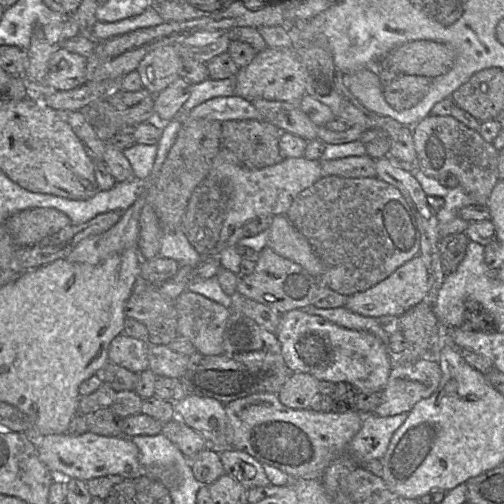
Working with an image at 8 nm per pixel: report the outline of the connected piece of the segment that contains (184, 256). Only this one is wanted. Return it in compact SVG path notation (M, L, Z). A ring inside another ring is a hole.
M181 228L163 233L159 256L173 259L180 265L197 266L204 261L204 257L190 244Z

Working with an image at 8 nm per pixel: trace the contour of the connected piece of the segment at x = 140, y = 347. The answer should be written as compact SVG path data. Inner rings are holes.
M121 333L109 345L109 362L139 374L149 369L148 346L145 340Z

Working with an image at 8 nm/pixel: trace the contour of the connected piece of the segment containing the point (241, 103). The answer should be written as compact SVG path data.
M239 96L217 97L189 111L185 119L206 119L219 122L230 120L263 121L263 115L248 101Z

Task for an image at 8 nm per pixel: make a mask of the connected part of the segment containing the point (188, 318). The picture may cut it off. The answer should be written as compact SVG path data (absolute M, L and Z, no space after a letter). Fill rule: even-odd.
M186 290L174 301L177 312L177 334L187 338L203 355L222 355L223 336L231 310L205 296Z

